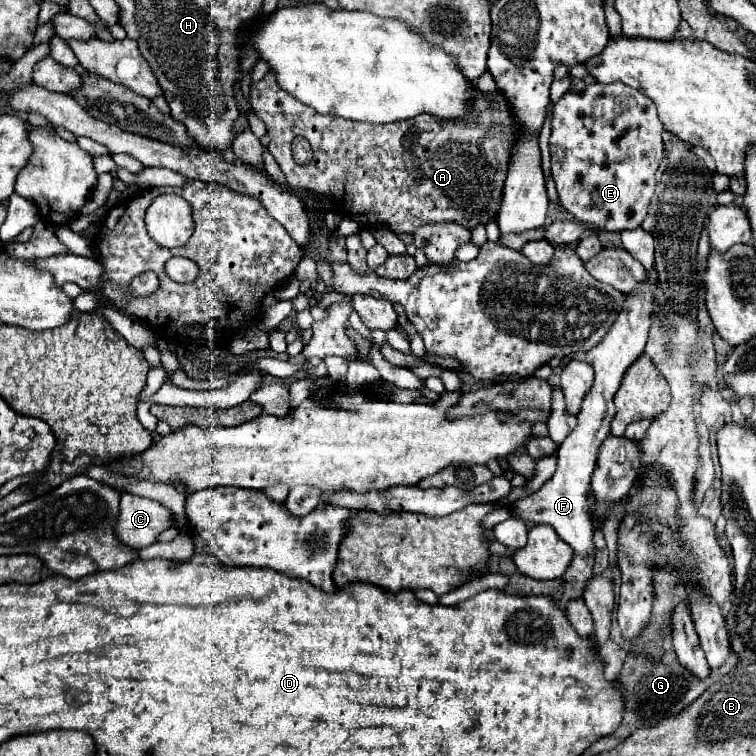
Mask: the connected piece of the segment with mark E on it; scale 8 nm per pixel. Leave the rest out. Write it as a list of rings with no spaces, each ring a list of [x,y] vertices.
[[[590,83],[584,91],[568,91],[552,107],[552,133],[550,133],[550,155],[552,155],[552,177],[556,181],[558,197],[562,207],[582,223],[594,223],[606,231],[624,231],[640,227],[656,181],[654,173],[662,161],[662,123],[656,113],[652,99],[640,91],[626,87],[624,83]]]

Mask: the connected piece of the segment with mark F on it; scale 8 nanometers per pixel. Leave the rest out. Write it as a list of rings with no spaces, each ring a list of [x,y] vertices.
[[[648,271],[648,277],[644,285],[636,287],[636,291],[630,291],[626,295],[624,307],[620,309],[620,315],[616,323],[610,327],[610,331],[604,335],[604,339],[590,351],[576,352],[570,355],[571,359],[588,361],[594,365],[596,379],[592,385],[592,391],[584,399],[580,413],[578,413],[578,423],[564,439],[564,443],[558,447],[558,467],[552,479],[548,479],[540,491],[530,493],[526,497],[520,497],[512,503],[508,503],[508,509],[512,515],[525,523],[528,528],[538,524],[550,525],[554,531],[560,535],[562,541],[566,541],[576,553],[588,555],[594,553],[594,543],[592,543],[592,519],[588,515],[588,491],[590,491],[590,479],[596,469],[596,457],[598,457],[598,447],[610,433],[610,421],[614,417],[614,393],[620,387],[620,381],[626,373],[626,369],[642,355],[648,331],[652,325],[652,313],[654,313],[654,289],[658,285],[658,275],[656,271]]]

